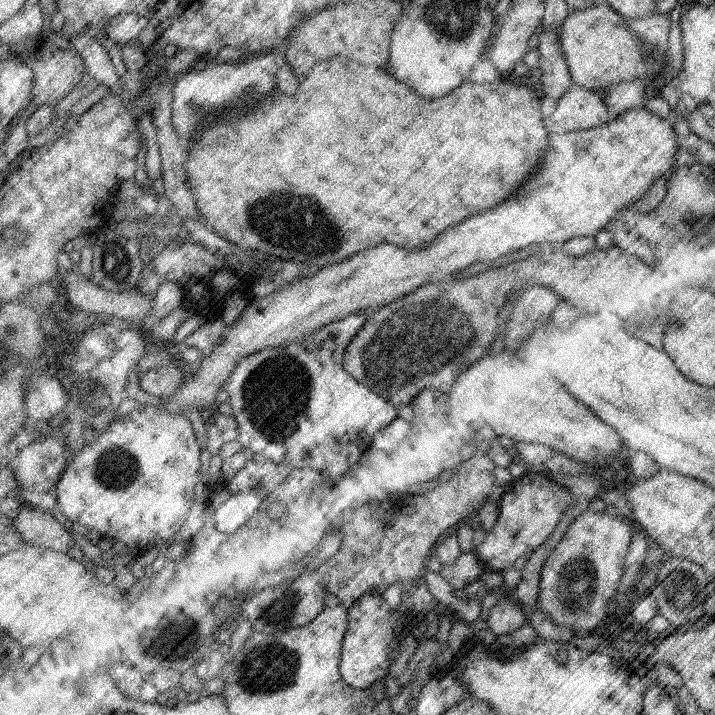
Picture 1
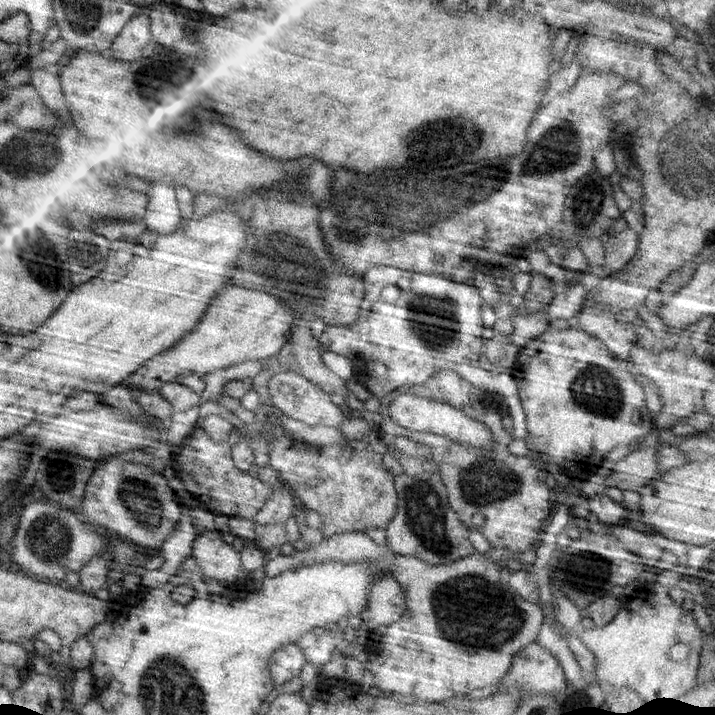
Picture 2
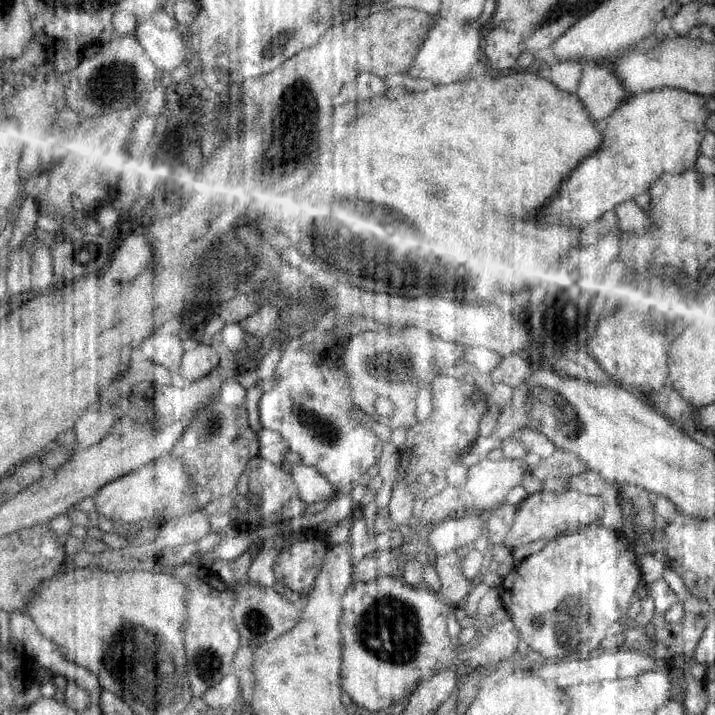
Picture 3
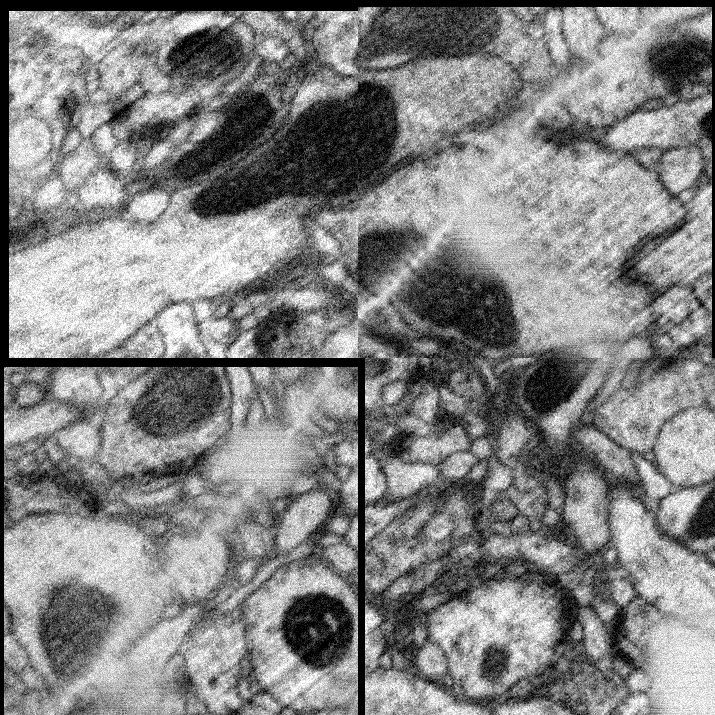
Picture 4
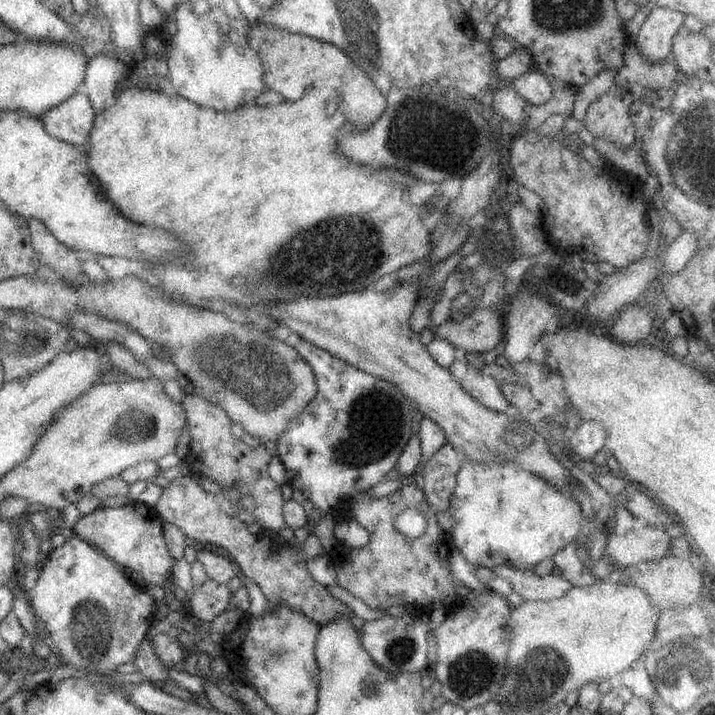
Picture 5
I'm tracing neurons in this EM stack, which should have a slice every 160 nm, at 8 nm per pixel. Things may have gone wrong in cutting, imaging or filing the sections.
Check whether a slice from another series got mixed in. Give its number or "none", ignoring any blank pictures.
none

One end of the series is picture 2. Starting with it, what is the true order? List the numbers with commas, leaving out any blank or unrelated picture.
2, 1, 5, 3, 4

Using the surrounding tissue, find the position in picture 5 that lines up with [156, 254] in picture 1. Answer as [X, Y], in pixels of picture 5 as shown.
[500, 277]

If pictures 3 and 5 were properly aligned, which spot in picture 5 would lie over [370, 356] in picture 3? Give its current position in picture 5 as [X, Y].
[300, 378]

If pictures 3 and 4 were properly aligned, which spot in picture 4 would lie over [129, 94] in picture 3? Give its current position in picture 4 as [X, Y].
[216, 65]

